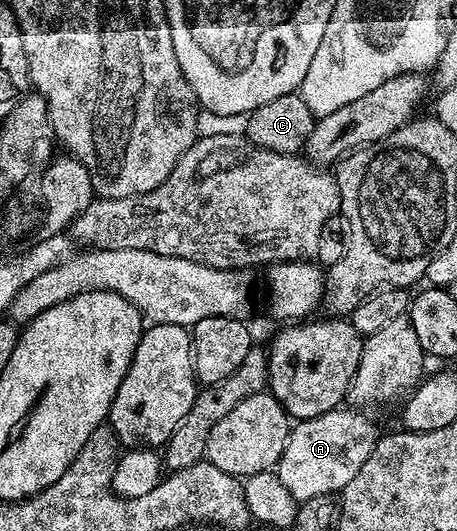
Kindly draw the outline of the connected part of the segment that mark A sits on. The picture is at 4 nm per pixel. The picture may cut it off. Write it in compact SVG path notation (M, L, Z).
M337 408L317 418L300 420L291 427L288 443L282 452L274 472L290 488L297 503L306 502L314 496L335 495L343 491L358 468L366 464L370 452L376 446L378 431L367 418L367 413L356 408Z

